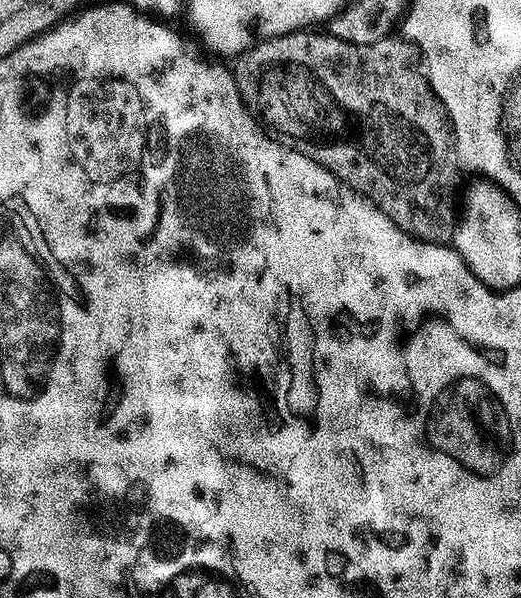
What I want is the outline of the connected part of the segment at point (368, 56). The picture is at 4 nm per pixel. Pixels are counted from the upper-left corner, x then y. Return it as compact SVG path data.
M301 31L288 33L285 37L272 37L269 41L257 41L251 49L235 58L236 86L240 92L240 100L265 130L271 131L277 138L283 139L302 155L326 167L339 181L349 185L354 192L361 193L363 197L373 201L398 228L409 233L411 237L416 237L419 241L433 241L436 245L442 245L451 242L456 230L458 220L456 188L460 185L462 166L456 155L451 124L444 112L444 106L440 104L440 100L428 86L428 79L422 68L422 58L416 46L411 41L403 39L395 41L394 38L395 36L389 35L384 40L375 41L369 45L355 45L332 37L327 31Z

